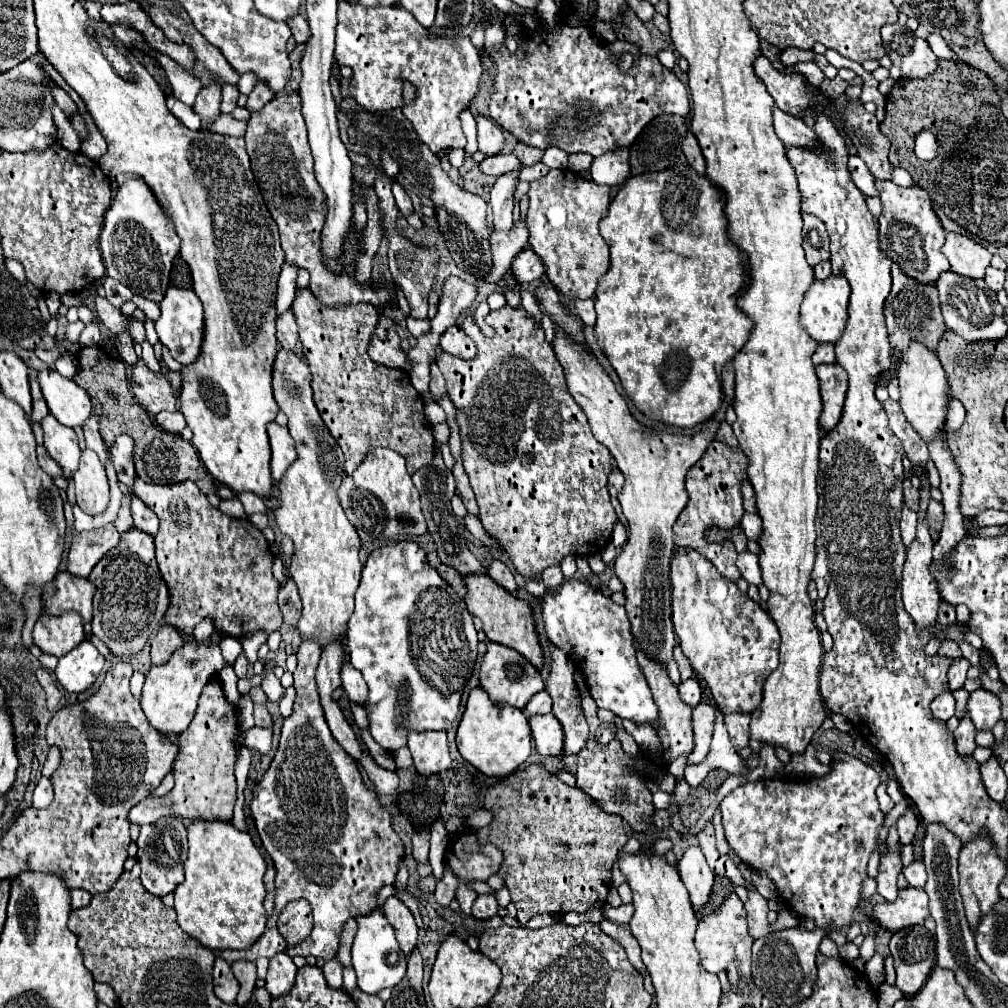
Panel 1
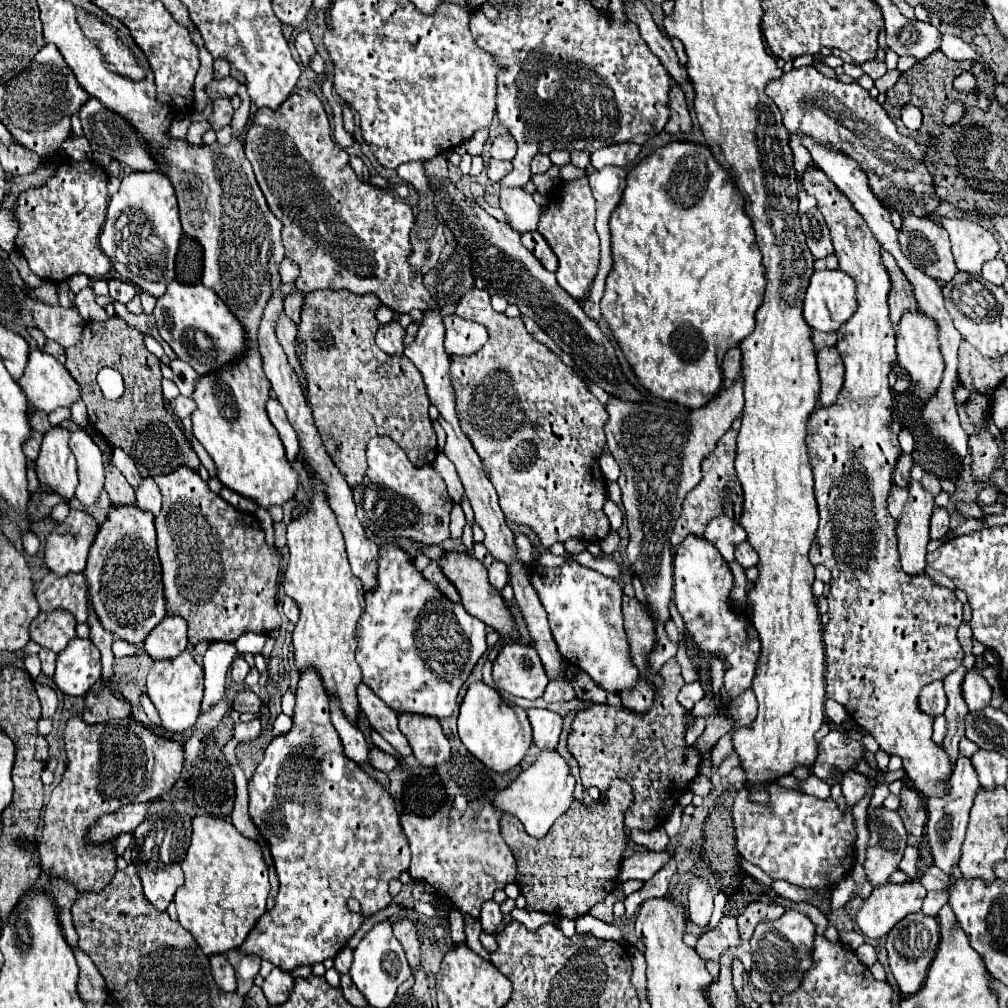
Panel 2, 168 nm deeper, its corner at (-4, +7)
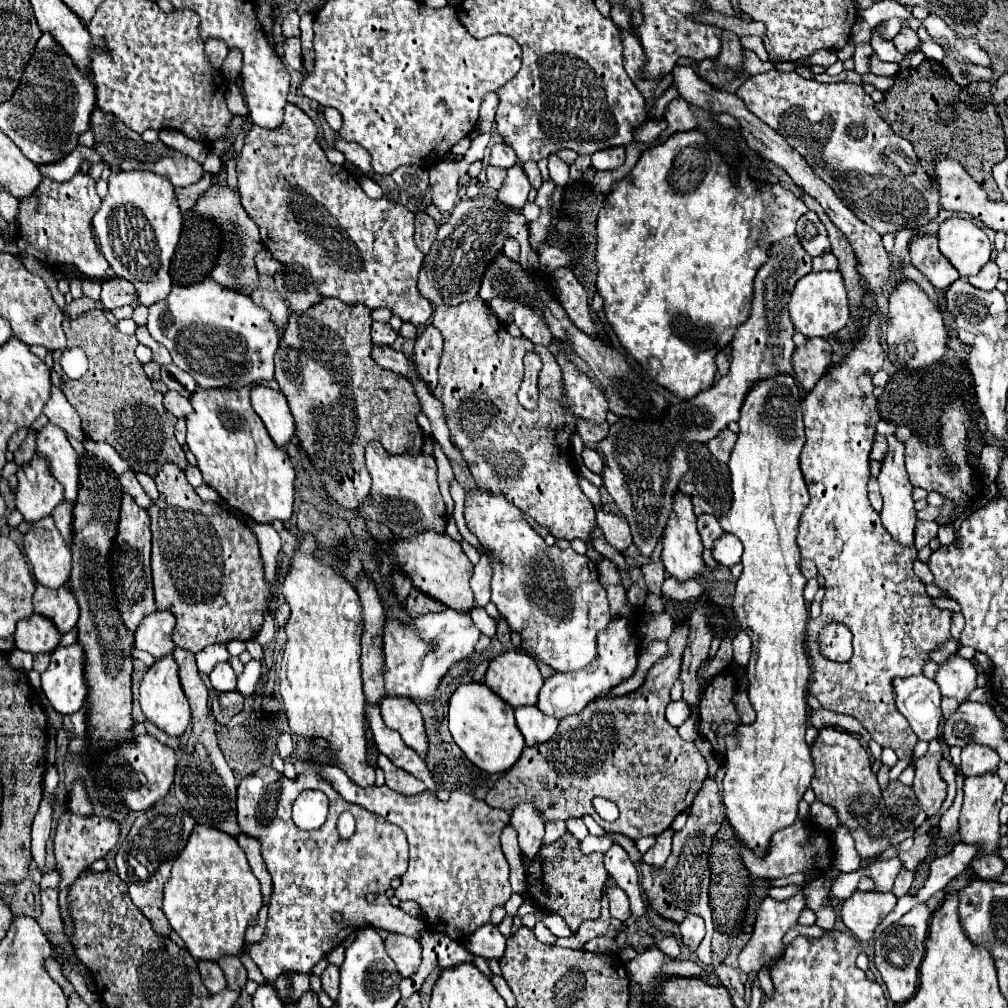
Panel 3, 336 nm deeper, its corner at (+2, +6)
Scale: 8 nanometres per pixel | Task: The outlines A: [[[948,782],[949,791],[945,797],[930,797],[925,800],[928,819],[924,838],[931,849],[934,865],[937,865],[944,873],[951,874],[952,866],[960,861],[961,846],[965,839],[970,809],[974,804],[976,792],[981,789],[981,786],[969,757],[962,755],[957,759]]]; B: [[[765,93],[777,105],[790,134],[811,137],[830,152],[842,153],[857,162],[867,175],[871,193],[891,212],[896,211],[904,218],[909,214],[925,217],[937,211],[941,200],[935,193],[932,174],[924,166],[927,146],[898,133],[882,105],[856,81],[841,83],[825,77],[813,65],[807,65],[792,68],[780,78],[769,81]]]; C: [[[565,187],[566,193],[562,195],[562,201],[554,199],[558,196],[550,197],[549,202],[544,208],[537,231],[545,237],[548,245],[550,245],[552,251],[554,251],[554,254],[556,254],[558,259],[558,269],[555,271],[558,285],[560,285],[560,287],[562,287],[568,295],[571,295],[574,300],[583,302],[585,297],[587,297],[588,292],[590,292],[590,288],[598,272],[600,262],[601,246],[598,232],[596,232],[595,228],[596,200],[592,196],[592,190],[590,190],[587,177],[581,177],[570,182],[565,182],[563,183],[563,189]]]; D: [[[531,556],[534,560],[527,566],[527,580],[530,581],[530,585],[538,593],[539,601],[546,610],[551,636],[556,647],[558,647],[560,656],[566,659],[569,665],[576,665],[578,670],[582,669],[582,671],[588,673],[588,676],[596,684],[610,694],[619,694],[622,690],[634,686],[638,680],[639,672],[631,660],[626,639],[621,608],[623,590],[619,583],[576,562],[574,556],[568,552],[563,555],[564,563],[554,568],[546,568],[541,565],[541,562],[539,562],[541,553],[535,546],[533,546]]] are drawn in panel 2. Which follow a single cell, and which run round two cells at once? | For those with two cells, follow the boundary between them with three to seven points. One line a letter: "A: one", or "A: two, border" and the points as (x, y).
A: one
B: one
C: one
D: one

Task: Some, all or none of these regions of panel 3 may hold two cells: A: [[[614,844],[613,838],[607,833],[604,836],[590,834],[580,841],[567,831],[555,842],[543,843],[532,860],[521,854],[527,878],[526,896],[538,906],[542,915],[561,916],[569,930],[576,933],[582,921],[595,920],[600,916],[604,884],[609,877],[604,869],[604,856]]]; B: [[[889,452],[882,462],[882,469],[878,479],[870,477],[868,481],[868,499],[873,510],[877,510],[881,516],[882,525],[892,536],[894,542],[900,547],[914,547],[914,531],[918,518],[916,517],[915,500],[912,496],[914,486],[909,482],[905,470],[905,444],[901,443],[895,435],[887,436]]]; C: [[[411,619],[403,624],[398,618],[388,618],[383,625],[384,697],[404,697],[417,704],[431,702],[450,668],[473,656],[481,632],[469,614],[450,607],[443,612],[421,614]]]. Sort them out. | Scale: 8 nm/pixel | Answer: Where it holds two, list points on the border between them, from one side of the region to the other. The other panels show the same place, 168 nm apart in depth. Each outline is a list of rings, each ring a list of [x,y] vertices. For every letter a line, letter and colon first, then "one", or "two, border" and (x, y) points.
A: two, border (581, 841), (580, 848), (584, 853), (594, 851), (604, 853)
B: two, border (877, 479), (882, 498), (880, 512)
C: one

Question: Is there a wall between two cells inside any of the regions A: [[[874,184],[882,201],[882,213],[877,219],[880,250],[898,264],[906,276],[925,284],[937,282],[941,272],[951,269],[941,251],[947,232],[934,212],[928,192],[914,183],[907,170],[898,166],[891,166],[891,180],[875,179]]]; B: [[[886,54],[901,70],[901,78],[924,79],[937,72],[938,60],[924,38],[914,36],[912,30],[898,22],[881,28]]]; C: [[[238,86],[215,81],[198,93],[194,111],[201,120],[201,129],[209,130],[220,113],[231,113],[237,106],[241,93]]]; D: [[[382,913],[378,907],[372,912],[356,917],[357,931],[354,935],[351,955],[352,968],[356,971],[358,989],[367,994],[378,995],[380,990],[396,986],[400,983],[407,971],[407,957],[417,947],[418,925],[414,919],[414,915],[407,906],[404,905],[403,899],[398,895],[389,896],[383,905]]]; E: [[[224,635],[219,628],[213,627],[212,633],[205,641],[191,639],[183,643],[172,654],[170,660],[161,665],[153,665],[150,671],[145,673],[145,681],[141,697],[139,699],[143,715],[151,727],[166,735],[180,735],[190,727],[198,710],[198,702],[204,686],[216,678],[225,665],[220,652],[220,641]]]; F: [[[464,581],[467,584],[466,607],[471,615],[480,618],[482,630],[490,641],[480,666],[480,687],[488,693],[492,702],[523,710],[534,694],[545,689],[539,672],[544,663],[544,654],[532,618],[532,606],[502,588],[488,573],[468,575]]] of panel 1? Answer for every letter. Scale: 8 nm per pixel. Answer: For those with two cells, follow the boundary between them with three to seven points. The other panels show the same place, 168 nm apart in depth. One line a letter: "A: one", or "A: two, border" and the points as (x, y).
A: two, border (890, 180), (903, 187), (912, 183), (915, 184)
B: one
C: two, border (221, 82), (220, 97), (221, 112)
D: two, border (383, 913), (393, 927), (399, 948), (406, 957)
E: one
F: two, border (490, 641), (516, 649), (538, 671)

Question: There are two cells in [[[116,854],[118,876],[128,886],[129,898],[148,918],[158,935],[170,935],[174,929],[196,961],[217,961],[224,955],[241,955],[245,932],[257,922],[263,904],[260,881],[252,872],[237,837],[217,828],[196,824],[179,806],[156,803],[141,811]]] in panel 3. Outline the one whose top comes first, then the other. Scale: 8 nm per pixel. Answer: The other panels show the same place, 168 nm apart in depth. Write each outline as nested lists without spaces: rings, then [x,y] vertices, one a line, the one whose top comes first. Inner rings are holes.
[[[165,802],[156,803],[141,811],[130,828],[116,854],[118,876],[128,886],[129,898],[140,912],[148,918],[158,935],[170,935],[171,927],[162,910],[163,890],[171,876],[172,863],[186,847],[187,840],[196,825],[195,821],[179,806]]]
[[[194,825],[186,847],[172,863],[162,906],[171,929],[182,938],[189,954],[196,961],[241,955],[245,932],[257,922],[262,904],[260,881],[254,876],[237,837],[217,828]]]

